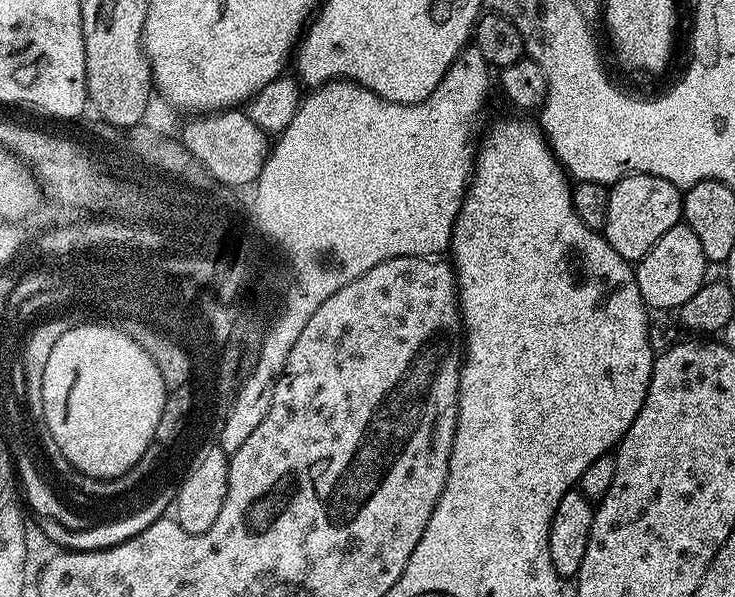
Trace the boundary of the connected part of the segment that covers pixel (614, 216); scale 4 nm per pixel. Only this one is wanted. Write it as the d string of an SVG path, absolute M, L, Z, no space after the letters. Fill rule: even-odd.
M634 172L624 176L608 188L608 209L602 234L608 244L629 262L638 262L670 230L682 220L682 192L666 178Z

